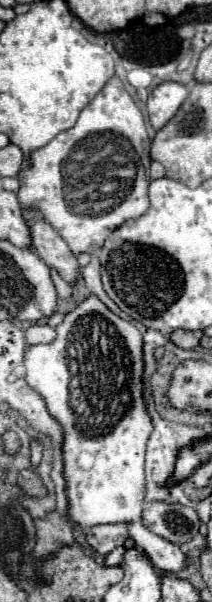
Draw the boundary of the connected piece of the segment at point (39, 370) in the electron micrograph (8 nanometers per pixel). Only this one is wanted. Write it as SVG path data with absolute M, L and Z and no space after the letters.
M90 295L74 311L70 311L66 315L66 319L56 327L56 333L58 335L56 335L56 339L52 343L48 343L48 345L32 345L26 351L24 367L26 367L26 381L28 381L28 385L42 395L42 399L48 405L48 411L52 413L54 419L60 421L60 425L64 429L64 477L66 477L66 483L68 483L66 491L68 491L68 499L70 499L70 507L68 507L70 519L76 521L82 527L94 527L94 525L102 525L102 523L128 523L130 525L130 537L134 539L136 547L142 549L144 555L154 563L154 567L164 571L164 573L178 573L186 565L186 555L180 551L178 545L174 545L174 543L170 543L170 541L166 541L166 539L162 539L158 535L152 535L142 525L142 519L140 519L142 509L146 507L146 501L144 501L144 455L146 455L146 441L148 441L148 435L152 431L152 421L150 421L150 415L146 413L146 405L144 405L144 399L142 399L144 363L142 363L142 335L140 335L140 331L130 321L124 321L118 315L114 315L98 297Z

